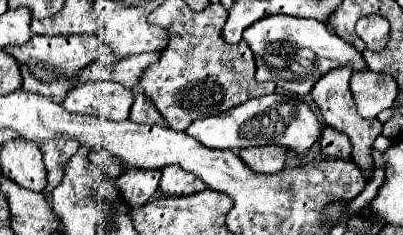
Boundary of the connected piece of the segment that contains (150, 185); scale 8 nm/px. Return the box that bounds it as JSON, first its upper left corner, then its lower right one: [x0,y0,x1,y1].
[118,167,160,209]

